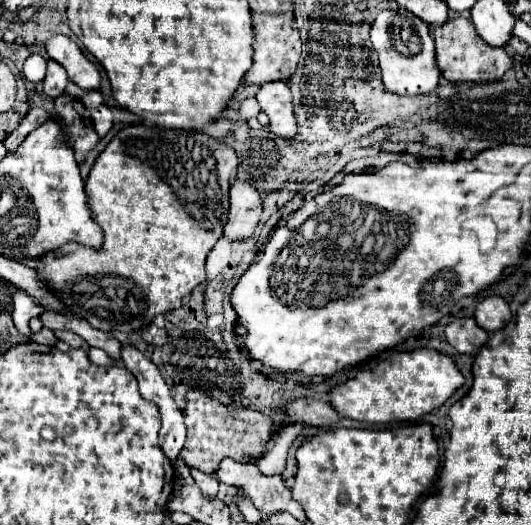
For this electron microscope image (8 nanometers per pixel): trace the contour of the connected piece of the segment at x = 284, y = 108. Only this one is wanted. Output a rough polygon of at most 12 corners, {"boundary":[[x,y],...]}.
{"boundary":[[267,82],[257,92],[271,132],[293,138],[291,90],[287,82]]}

